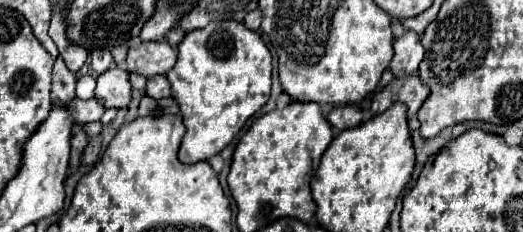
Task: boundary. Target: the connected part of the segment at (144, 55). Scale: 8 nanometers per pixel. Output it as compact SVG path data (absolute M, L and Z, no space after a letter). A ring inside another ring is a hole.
M140 42L136 48L128 50L126 68L128 72L142 74L146 78L156 74L168 74L176 64L176 48L168 42Z

